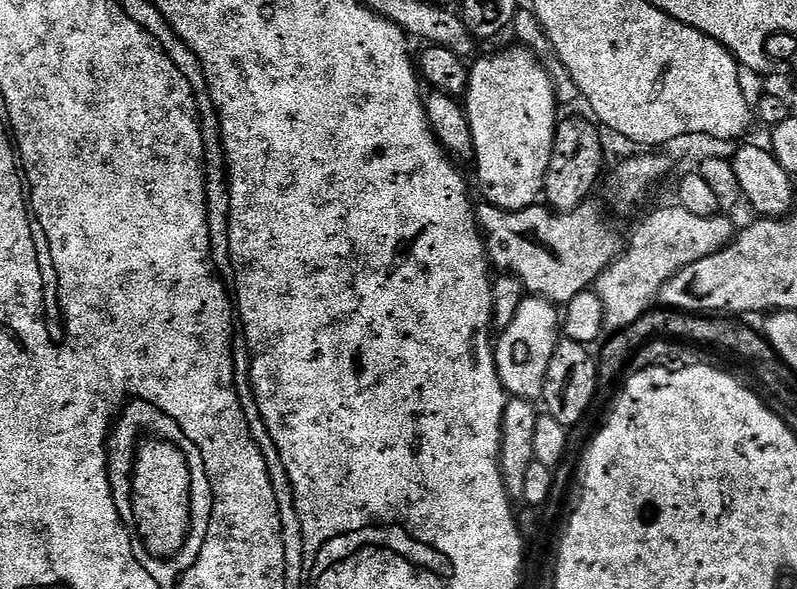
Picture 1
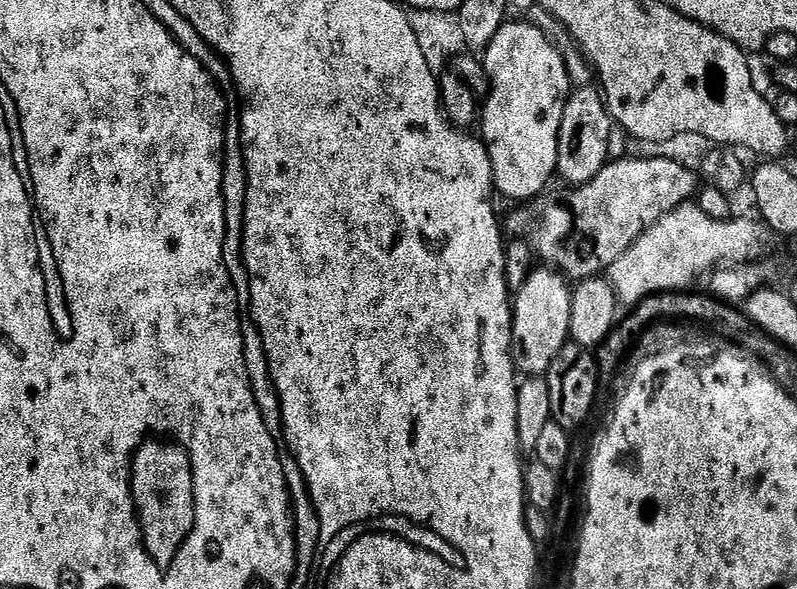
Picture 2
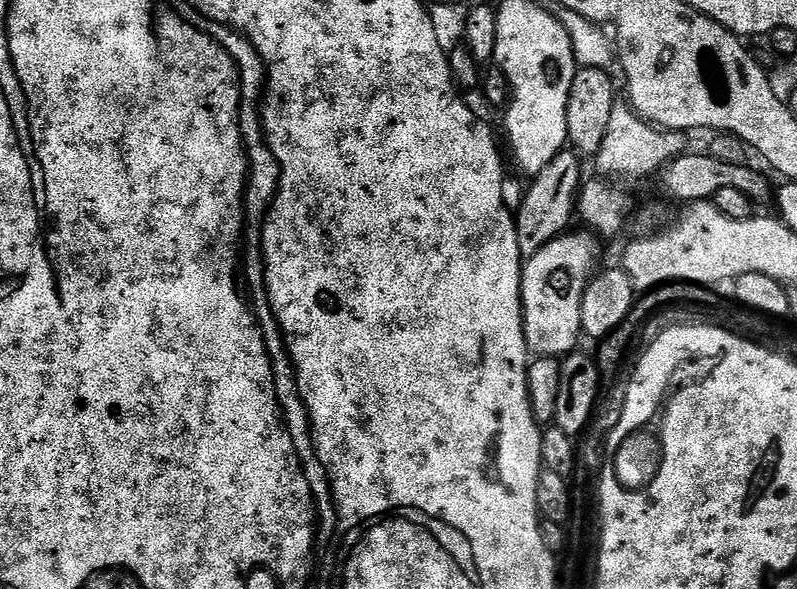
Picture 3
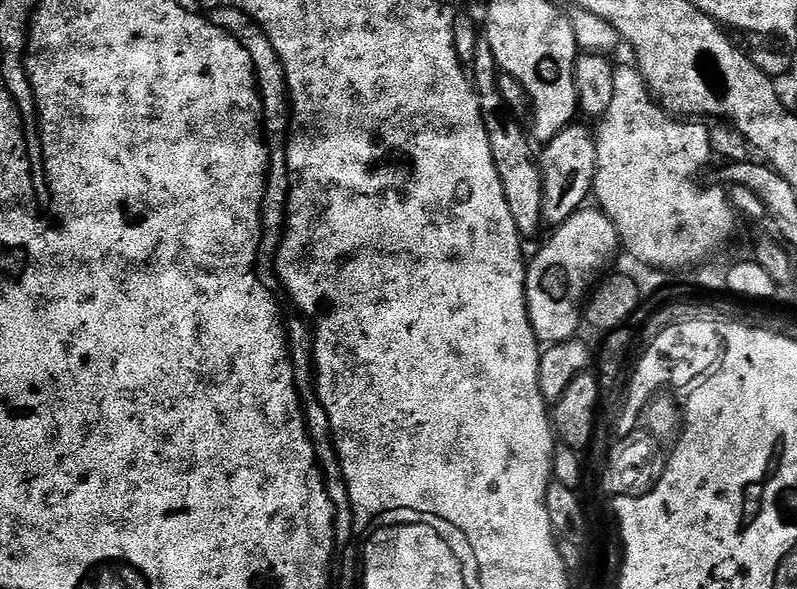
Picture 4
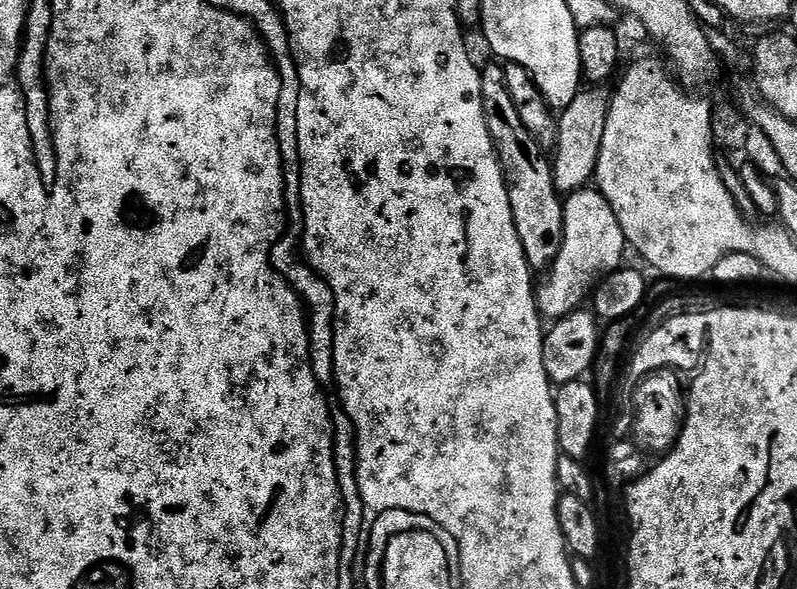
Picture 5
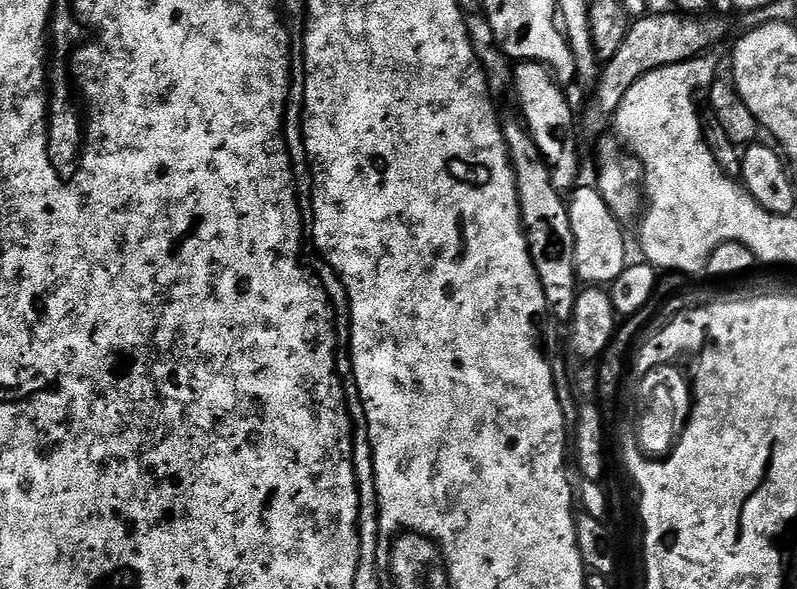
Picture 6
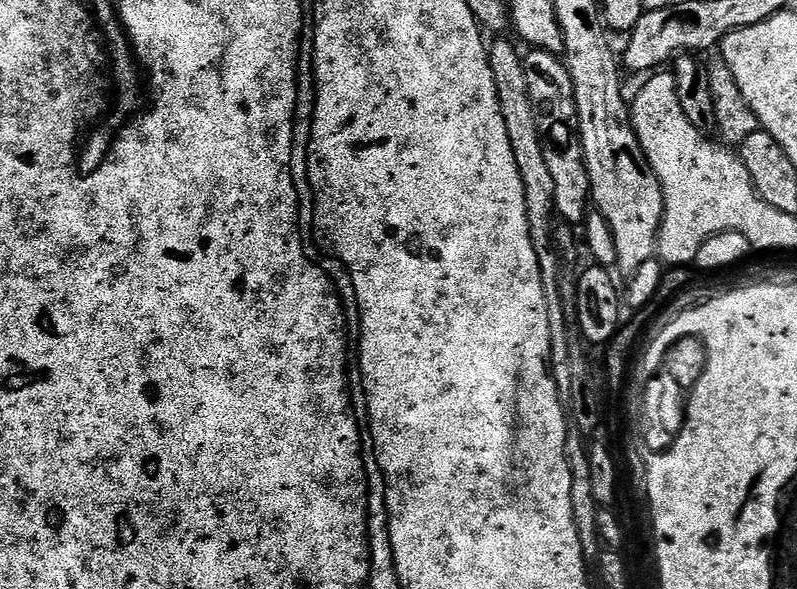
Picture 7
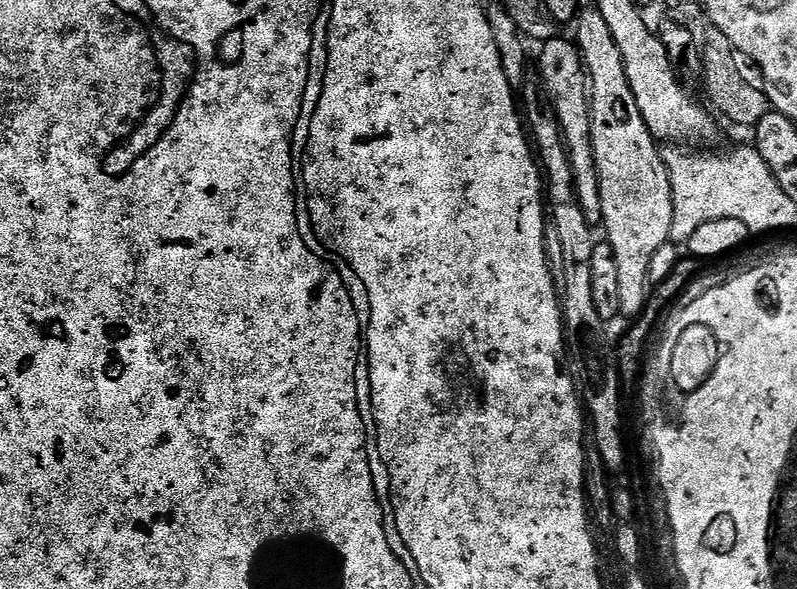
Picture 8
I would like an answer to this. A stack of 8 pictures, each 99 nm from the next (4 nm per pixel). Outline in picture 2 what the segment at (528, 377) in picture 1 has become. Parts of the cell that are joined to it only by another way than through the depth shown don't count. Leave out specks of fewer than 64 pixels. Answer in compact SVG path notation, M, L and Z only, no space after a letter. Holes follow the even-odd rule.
M548 266L537 267L526 282L515 293L512 310L512 361L516 363L517 373L529 376L544 376L555 360L560 357L560 351L569 343L570 310L572 306L572 288L569 281L561 273Z

